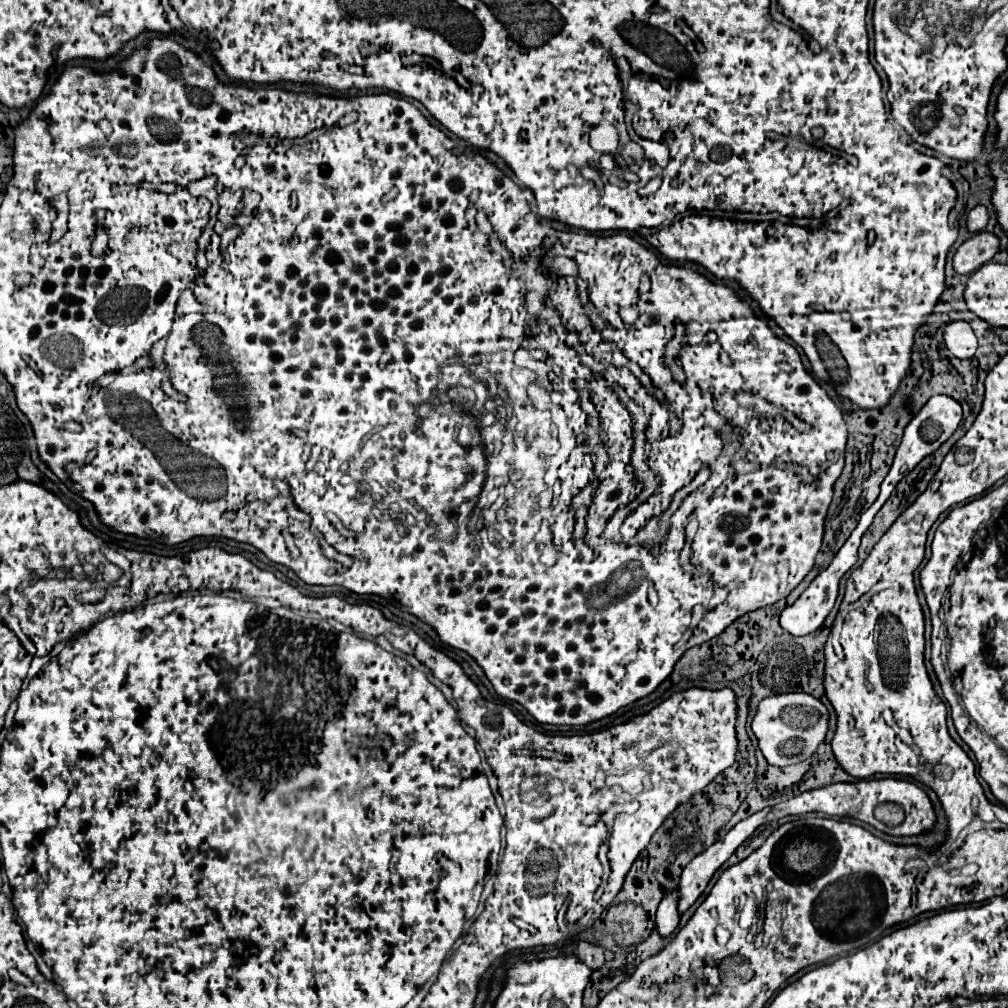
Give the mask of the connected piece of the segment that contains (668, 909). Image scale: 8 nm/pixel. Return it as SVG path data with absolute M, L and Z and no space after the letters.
M678 888L670 890L670 892L662 898L662 902L660 902L658 910L656 910L656 928L658 928L660 936L670 936L670 934L676 930L678 922L680 922L678 898L680 898Z

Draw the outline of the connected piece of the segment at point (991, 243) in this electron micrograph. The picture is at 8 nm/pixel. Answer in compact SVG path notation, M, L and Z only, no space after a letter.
M980 232L968 238L954 254L954 272L958 274L972 274L980 266L992 260L992 256L998 252L998 238L990 232Z

